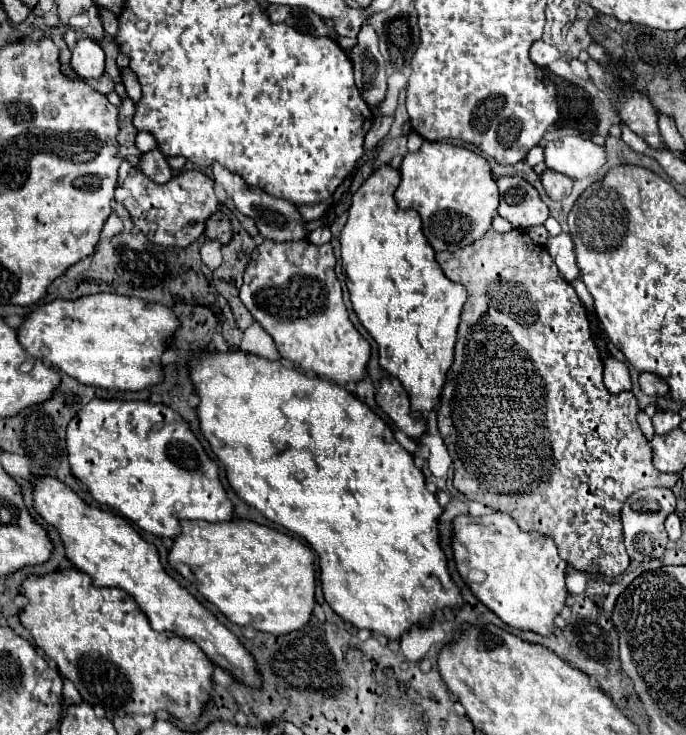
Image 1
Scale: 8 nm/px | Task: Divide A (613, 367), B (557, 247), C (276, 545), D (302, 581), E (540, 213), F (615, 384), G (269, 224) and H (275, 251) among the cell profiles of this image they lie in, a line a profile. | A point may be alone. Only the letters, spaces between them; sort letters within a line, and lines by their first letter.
A F
B
C D
E
G
H

